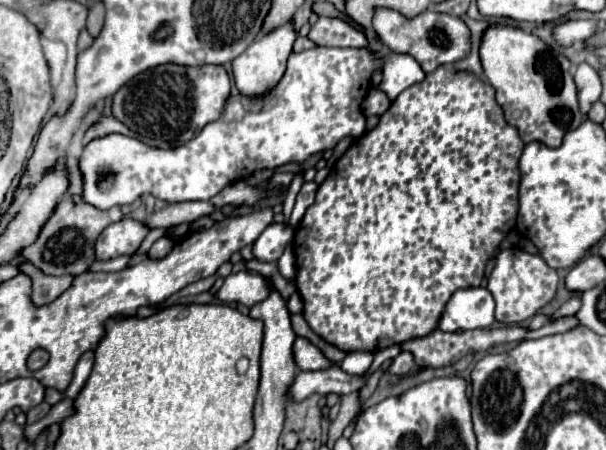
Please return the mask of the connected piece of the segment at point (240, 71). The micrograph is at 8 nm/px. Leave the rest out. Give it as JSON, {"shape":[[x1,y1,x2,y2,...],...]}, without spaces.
{"shape":[[291,22,275,28,267,36,257,38,241,56,237,56,233,60,233,76,235,76,237,90,247,98,261,98,261,96,269,94,285,74,285,64,291,54,291,46,293,46,295,38,297,38,297,34,293,32]]}

